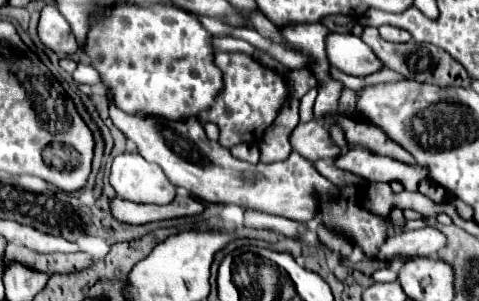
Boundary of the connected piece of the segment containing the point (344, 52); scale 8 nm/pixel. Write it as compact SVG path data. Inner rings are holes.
M330 33L328 61L340 71L356 77L366 77L384 69L374 51L352 33Z

